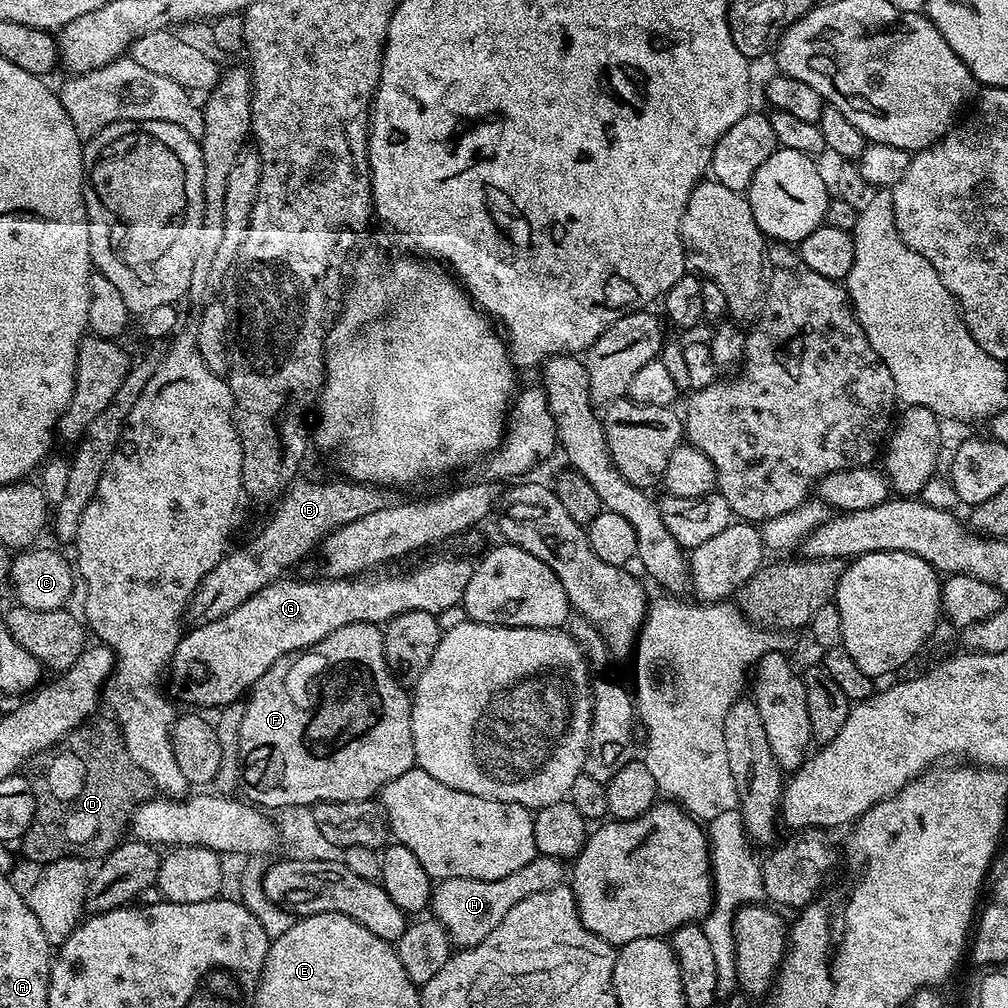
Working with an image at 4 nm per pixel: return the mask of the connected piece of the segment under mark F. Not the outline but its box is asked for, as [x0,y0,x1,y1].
[239,624,416,810]

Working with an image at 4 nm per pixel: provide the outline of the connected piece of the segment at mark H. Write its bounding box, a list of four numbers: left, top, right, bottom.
[430,854,566,950]

